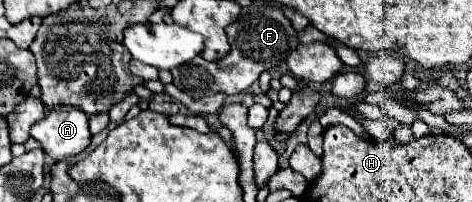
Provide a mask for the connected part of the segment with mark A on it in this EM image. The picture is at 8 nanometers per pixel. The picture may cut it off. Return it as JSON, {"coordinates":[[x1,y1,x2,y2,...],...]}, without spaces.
{"coordinates":[[76,108,48,110,44,120,32,126,30,136,40,142,40,146,52,156,54,162,68,160,70,156,82,152,92,138,88,116]]}

